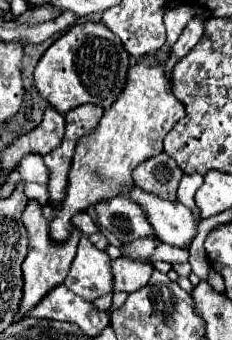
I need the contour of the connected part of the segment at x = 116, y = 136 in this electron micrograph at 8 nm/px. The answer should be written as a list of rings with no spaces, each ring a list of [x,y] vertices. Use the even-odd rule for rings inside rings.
[[[141,57],[141,61],[129,69],[127,85],[113,107],[103,113],[97,133],[93,133],[89,141],[81,141],[81,145],[77,145],[69,171],[67,195],[61,203],[61,211],[49,223],[51,241],[63,243],[69,239],[69,231],[73,229],[71,219],[75,213],[87,211],[89,205],[109,201],[129,191],[133,187],[131,171],[149,157],[159,155],[163,151],[163,137],[185,117],[185,107],[171,95],[171,81],[163,75],[165,65],[153,63],[153,57]]]

